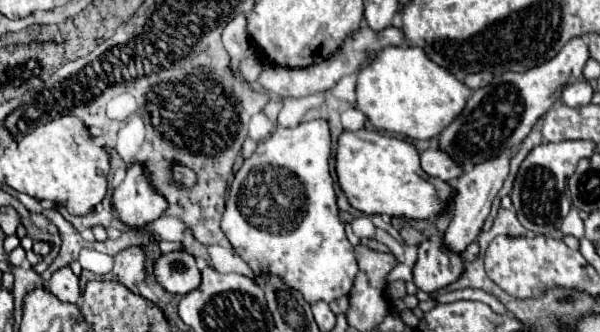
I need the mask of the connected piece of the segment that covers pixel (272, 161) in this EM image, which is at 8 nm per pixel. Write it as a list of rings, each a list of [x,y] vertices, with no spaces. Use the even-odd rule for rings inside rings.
[[[308,121],[292,129],[276,127],[272,137],[258,143],[254,155],[238,169],[222,215],[222,231],[250,269],[256,275],[278,275],[310,305],[348,295],[358,273],[354,247],[338,217],[328,157],[326,121]]]

